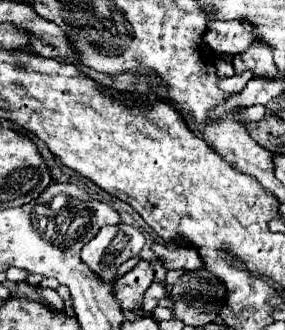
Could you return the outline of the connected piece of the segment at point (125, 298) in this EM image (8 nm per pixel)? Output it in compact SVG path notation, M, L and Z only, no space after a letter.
M139 260L139 264L127 272L125 276L115 280L115 296L121 300L123 310L133 310L133 312L143 312L143 296L147 288L153 284L153 268L147 260Z

